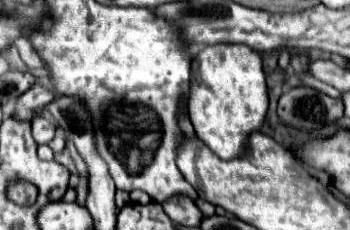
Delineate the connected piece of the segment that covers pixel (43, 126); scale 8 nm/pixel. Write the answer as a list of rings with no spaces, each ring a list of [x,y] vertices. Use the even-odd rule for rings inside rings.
[[[36,116],[32,120],[32,136],[38,144],[48,144],[56,134],[56,124],[50,122],[48,118],[42,118],[42,116]]]

